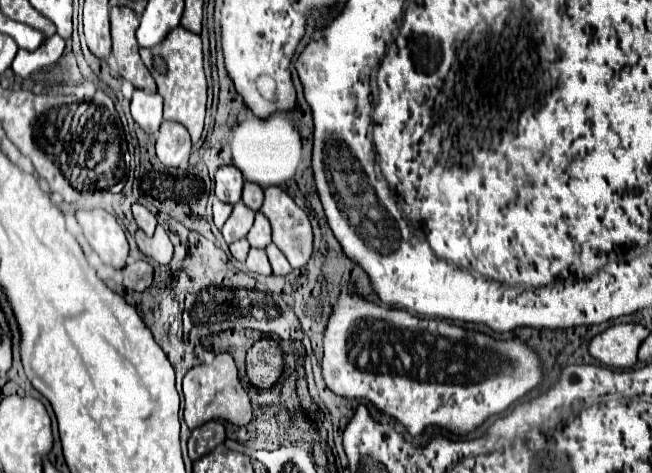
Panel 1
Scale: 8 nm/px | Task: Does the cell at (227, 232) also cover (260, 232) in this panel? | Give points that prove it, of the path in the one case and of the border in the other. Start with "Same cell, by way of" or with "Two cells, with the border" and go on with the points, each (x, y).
Two cells, with the border (246, 237), (247, 233), (250, 231), (250, 228), (252, 228), (252, 226), (254, 225), (255, 213)

